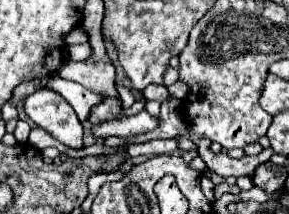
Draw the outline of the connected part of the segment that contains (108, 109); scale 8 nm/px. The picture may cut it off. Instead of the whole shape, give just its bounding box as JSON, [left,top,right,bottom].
[90,97,122,125]

